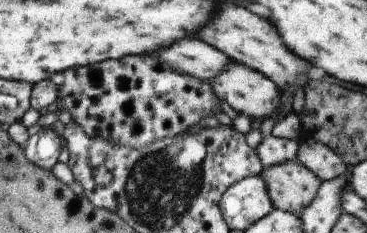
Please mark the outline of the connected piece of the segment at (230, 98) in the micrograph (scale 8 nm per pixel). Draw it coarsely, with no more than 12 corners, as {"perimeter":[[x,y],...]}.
{"perimeter":[[229,60],[208,81],[237,114],[280,115],[280,92],[258,71]]}

